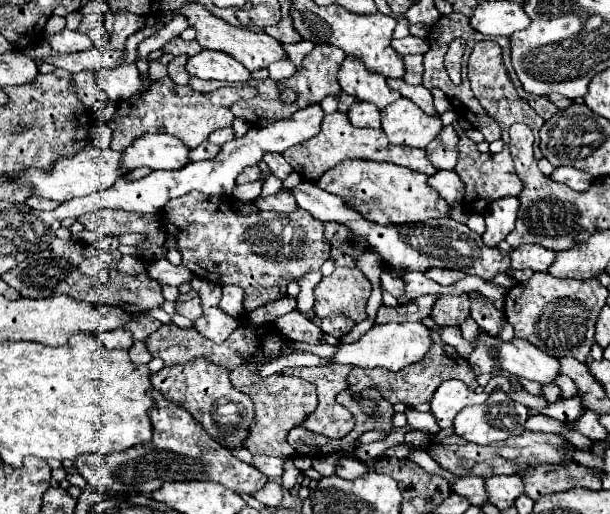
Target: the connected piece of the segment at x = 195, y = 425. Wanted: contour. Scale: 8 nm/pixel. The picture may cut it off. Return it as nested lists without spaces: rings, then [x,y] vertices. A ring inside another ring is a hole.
[[[154,388],[148,390],[148,394],[154,400],[154,408],[150,410],[150,422],[152,422],[152,434],[154,434],[152,442],[148,442],[148,446],[134,446],[132,450],[124,450],[120,454],[108,454],[108,458],[104,458],[102,454],[84,454],[84,458],[76,458],[76,462],[74,462],[76,472],[90,486],[94,486],[98,490],[112,490],[112,492],[124,492],[124,494],[150,494],[150,492],[158,490],[164,482],[180,482],[180,480],[214,480],[238,494],[252,494],[252,492],[264,488],[268,478],[264,474],[260,474],[260,470],[256,470],[254,466],[234,458],[226,448],[222,448],[216,440],[212,440],[206,432],[202,432],[200,422],[196,422],[182,406],[168,402]]]

